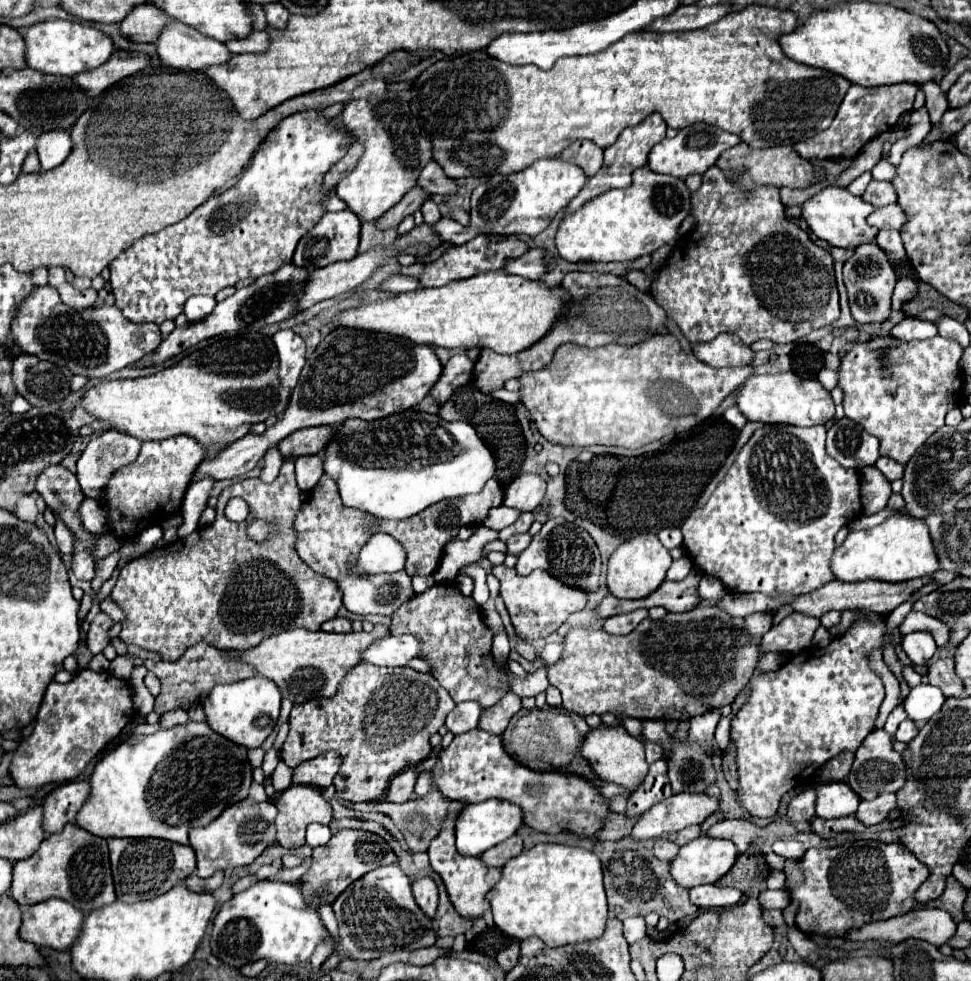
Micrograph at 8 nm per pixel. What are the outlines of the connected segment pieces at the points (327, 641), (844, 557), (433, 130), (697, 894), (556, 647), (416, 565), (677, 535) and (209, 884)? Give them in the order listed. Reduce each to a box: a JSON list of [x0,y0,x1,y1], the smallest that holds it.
[[229,625,389,703],[831,513,939,583],[411,5,851,179],[691,885,741,909],[541,643,563,665],[373,477,505,577],[659,527,683,551],[183,871,223,893]]

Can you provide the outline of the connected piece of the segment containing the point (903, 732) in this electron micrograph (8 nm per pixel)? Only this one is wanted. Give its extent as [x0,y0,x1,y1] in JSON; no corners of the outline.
[895,719,917,743]

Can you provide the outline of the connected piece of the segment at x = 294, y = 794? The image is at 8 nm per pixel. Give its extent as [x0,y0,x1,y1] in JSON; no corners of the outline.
[277,785,331,849]

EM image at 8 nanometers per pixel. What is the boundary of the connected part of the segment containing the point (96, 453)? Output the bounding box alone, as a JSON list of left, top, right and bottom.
[77,431,141,499]

